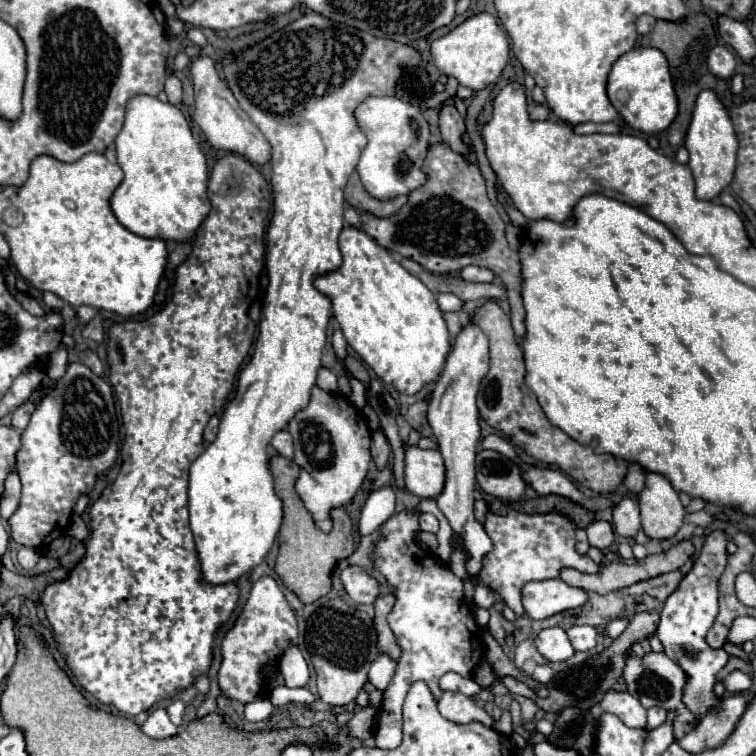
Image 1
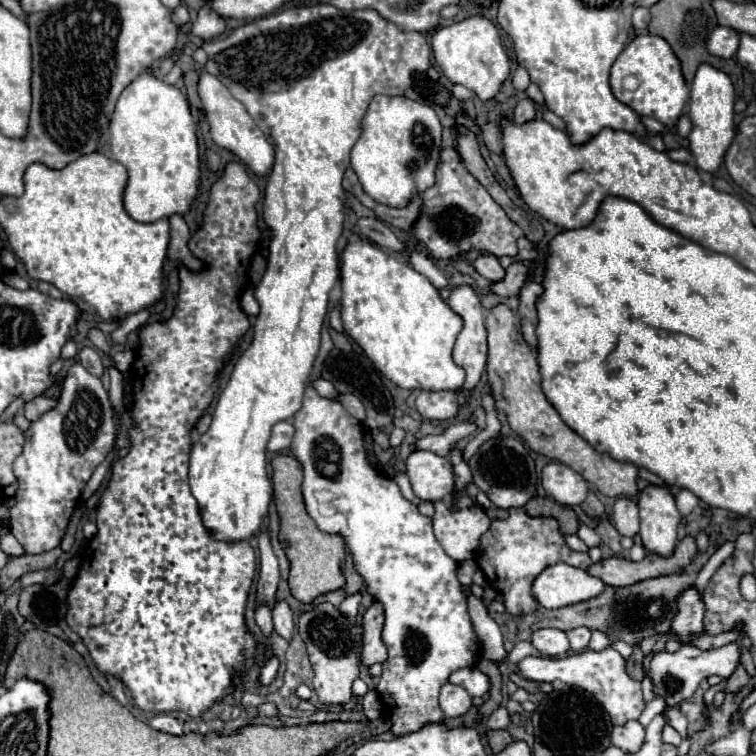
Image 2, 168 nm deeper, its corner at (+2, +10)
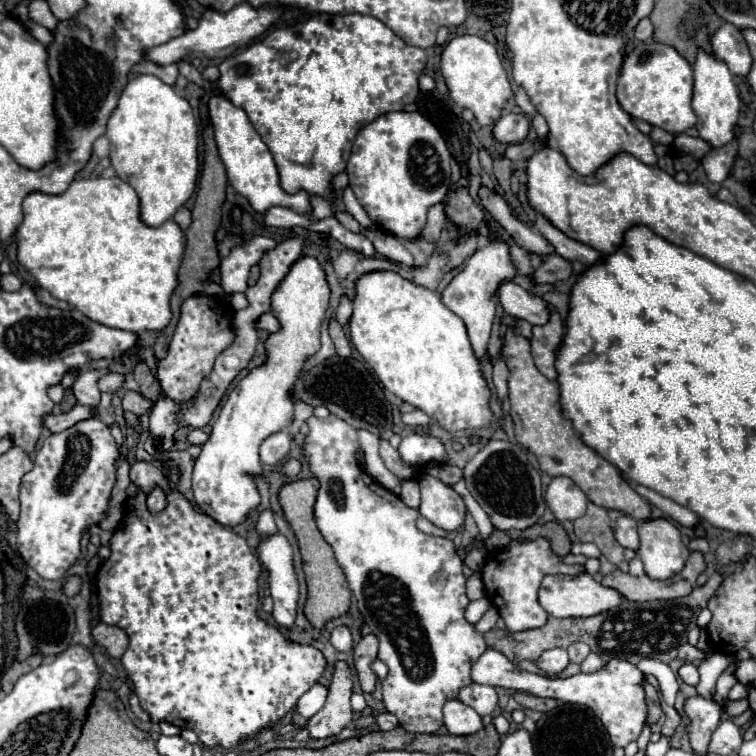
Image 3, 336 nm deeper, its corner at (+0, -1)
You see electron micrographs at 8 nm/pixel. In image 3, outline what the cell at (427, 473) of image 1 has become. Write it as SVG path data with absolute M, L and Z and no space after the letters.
M422 474L418 478L418 484L422 494L418 510L424 518L448 532L464 524L466 506L452 486L444 484L440 478L434 478L430 474Z

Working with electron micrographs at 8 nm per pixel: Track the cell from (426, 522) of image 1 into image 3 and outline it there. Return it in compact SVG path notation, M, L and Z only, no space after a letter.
M420 516L420 518L418 518L416 526L418 526L418 530L420 530L420 532L424 532L424 534L432 534L432 536L446 536L446 532L444 532L442 528L436 528L430 520L424 520L424 516Z

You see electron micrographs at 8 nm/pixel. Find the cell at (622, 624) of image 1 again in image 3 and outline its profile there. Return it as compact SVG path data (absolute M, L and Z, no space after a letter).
M590 652L588 658L582 662L582 670L584 672L596 672L604 666L604 660L600 660L600 656L596 656L596 652Z

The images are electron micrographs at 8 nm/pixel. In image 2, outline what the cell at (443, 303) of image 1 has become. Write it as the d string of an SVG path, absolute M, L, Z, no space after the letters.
M412 251L412 253L410 253L410 265L412 265L418 273L426 275L438 289L442 289L442 287L448 285L446 275L432 263L432 259L428 259L428 255L424 255L424 253L420 253L420 251Z

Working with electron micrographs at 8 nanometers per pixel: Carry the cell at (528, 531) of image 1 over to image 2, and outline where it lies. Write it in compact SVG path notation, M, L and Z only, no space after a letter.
M510 509L508 519L492 521L490 529L482 535L476 561L486 575L486 581L492 589L502 593L506 611L510 615L528 615L534 613L538 601L532 595L532 581L542 573L542 569L564 561L568 565L588 569L592 565L588 553L572 551L564 535L558 529L556 519L552 517L528 517L524 509Z

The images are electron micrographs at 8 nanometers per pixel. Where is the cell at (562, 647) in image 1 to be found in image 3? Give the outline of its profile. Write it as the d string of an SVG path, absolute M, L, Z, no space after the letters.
M550 648L550 650L544 650L536 662L546 674L554 676L554 674L560 674L566 666L568 666L568 654L564 648Z

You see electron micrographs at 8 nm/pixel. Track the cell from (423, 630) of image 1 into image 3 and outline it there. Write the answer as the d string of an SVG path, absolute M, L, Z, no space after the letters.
M332 414L328 418L310 416L306 424L308 434L304 438L302 456L320 482L314 504L316 526L332 546L348 586L354 592L358 610L380 640L378 658L388 666L388 676L382 682L382 702L406 732L434 734L442 726L444 702L456 698L458 690L472 682L472 664L486 650L484 636L464 618L464 610L470 602L466 596L466 578L462 574L464 562L456 554L452 540L420 532L416 528L418 510L406 506L400 496L374 482L374 478L360 468L356 458L358 436L350 424L344 424L344 420Z

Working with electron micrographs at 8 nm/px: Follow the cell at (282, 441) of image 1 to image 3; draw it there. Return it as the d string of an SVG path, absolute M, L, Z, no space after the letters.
M280 430L280 432L272 434L272 436L268 436L260 446L262 464L266 464L266 466L280 464L288 456L290 446L292 446L292 438L290 438L290 434L286 430Z

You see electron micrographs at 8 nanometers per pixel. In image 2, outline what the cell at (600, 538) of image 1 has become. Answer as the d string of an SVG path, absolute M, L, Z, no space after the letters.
M580 525L580 529L578 529L576 535L578 535L588 547L596 547L596 545L600 545L600 537L598 537L598 533L596 533L592 527Z

